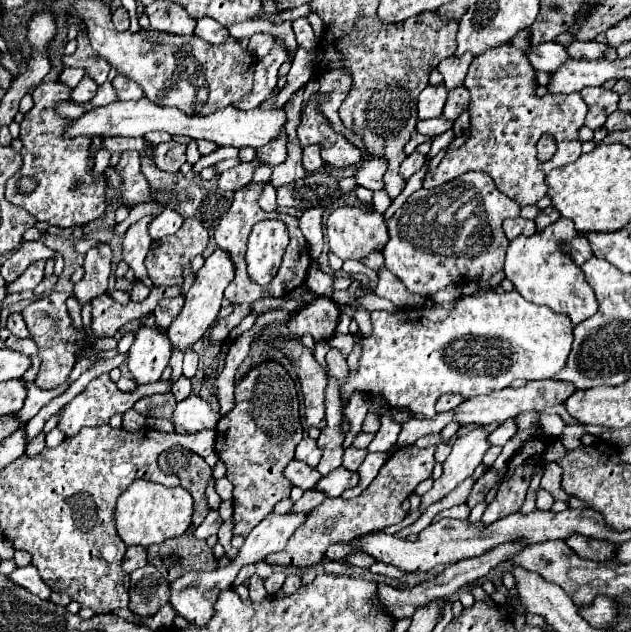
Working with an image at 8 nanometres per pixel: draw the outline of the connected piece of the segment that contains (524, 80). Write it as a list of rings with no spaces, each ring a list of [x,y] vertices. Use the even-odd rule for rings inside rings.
[[[512,44],[488,50],[474,58],[464,86],[470,92],[470,136],[458,150],[446,152],[436,172],[426,174],[424,188],[440,186],[470,170],[482,170],[492,176],[502,194],[520,206],[536,204],[548,194],[546,170],[566,166],[582,154],[578,128],[584,124],[584,116],[588,112],[586,102],[580,94],[538,96],[536,72],[530,68],[524,52],[518,52]],[[544,134],[554,136],[558,146],[558,152],[548,162],[540,162],[536,158],[536,142]]]

